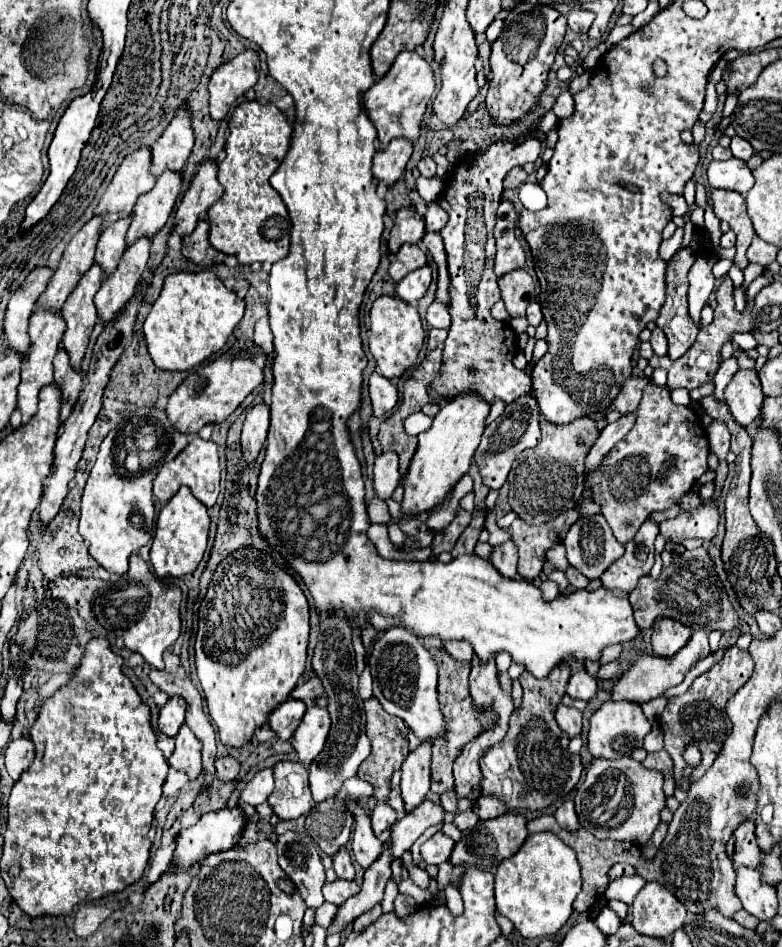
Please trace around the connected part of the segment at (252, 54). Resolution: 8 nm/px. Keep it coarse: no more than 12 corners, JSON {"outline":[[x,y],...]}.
{"outline":[[246,49],[210,77],[210,115],[220,121],[252,89],[258,51]]}

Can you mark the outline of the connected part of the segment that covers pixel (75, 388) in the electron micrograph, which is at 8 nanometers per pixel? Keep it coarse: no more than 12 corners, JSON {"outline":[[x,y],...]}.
{"outline":[[58,349],[54,381],[60,385],[64,405],[62,423],[68,419],[84,385],[82,371],[70,357]]}

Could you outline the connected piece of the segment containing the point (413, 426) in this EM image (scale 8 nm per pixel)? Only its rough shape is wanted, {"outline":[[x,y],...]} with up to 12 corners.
{"outline":[[414,413],[404,421],[408,435],[420,435],[432,425],[432,417]]}

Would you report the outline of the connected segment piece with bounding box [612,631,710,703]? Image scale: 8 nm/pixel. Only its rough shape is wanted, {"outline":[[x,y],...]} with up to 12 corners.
{"outline":[[708,631],[674,655],[640,655],[612,699],[646,703],[710,655]]}

